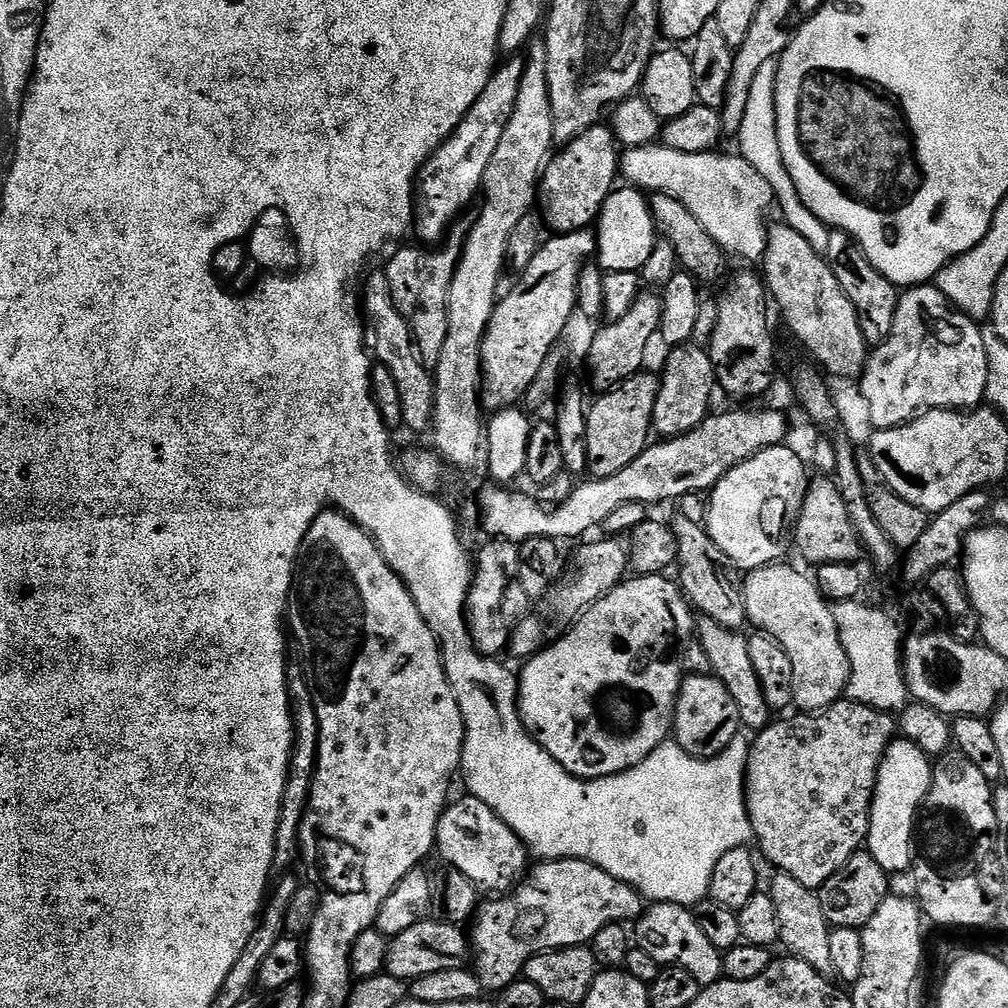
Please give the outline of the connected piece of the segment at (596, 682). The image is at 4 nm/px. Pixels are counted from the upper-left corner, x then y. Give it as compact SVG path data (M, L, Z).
M667 575L659 576L636 576L625 579L623 584L619 584L608 596L602 597L592 608L589 608L583 616L575 621L576 625L561 638L560 641L549 643L547 647L536 653L527 661L524 669L518 672L518 707L520 710L520 721L524 723L524 729L539 742L572 776L577 776L579 780L601 780L614 774L622 774L638 762L642 762L660 744L669 739L672 732L672 719L676 713L676 699L680 693L680 681L682 679L682 669L680 667L680 653L683 636L692 636L694 632L694 612L690 607L679 583L675 579L667 580Z

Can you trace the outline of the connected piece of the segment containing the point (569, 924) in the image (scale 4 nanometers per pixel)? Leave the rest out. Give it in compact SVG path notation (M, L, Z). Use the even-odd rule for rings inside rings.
M545 860L537 863L511 892L485 899L477 907L470 924L474 971L485 989L505 988L521 979L532 956L555 948L591 945L602 926L635 922L645 907L646 901L637 888L590 862Z

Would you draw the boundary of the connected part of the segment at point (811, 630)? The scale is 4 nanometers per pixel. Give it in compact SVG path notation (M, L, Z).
M788 562L767 564L765 568L755 568L743 577L744 605L748 615L747 623L765 636L773 636L790 654L790 666L794 666L794 698L793 705L801 713L811 714L823 712L841 699L848 691L850 682L850 658L846 658L846 650L842 646L842 638L838 626L834 622L832 604L825 600L811 575L803 576Z

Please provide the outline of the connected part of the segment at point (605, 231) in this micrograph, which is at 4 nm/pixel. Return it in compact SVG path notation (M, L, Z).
M631 186L617 187L606 198L594 228L598 263L605 273L640 272L654 250L658 233L645 193Z

